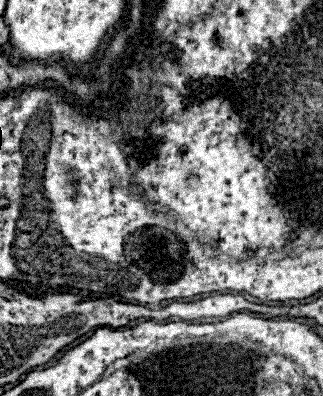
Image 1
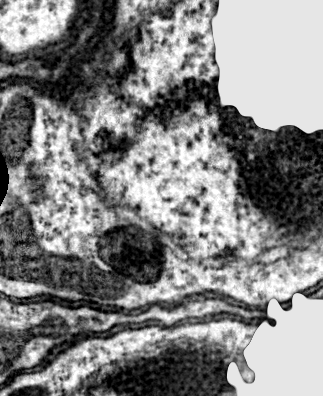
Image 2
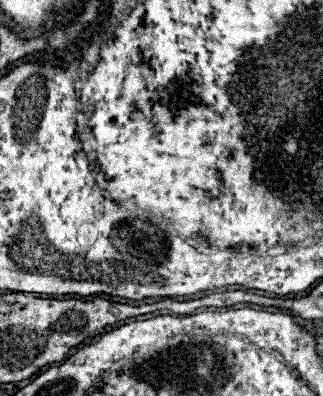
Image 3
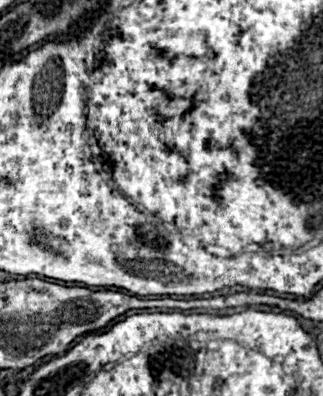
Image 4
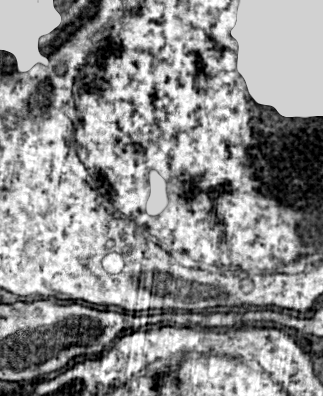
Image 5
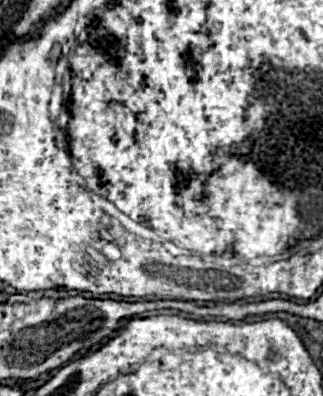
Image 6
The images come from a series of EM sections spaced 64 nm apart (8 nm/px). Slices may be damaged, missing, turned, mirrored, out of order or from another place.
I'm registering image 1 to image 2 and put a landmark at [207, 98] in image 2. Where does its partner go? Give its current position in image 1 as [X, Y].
[233, 98]

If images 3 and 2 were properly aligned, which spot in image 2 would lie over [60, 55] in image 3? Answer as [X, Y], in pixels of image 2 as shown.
[47, 69]

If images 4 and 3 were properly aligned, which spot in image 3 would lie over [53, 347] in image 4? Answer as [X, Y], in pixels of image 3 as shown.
[52, 360]

